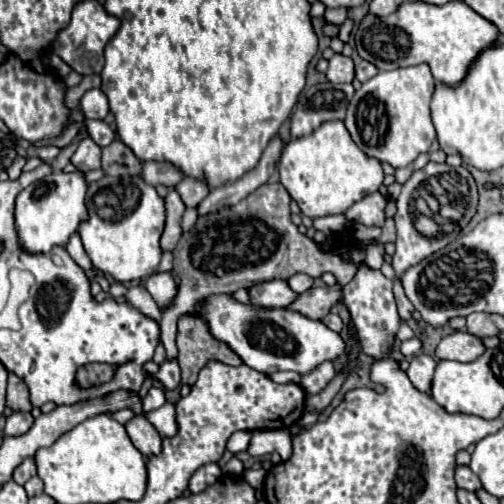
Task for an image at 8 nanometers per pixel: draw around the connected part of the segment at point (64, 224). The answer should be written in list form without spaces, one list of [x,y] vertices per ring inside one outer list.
[[[55,171],[23,189],[15,201],[15,227],[21,247],[29,253],[47,253],[55,245],[67,245],[69,237],[79,231],[79,225],[87,221],[87,187],[89,183],[81,171]]]

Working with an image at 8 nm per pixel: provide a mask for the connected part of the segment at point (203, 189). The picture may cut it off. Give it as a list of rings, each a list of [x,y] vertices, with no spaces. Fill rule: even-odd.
[[[185,177],[177,185],[177,191],[179,191],[179,195],[181,195],[181,199],[183,199],[183,203],[187,207],[195,207],[197,203],[201,203],[209,195],[211,187],[205,181],[199,181],[199,179],[193,179],[193,177]]]

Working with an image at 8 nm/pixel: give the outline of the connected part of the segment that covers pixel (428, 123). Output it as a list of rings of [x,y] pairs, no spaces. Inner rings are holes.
[[[425,63],[405,69],[379,71],[373,79],[363,83],[359,91],[355,91],[347,109],[345,127],[353,141],[369,157],[375,157],[381,163],[387,161],[395,169],[407,167],[419,153],[429,153],[431,147],[440,148],[429,109],[433,87],[435,81],[429,65]]]

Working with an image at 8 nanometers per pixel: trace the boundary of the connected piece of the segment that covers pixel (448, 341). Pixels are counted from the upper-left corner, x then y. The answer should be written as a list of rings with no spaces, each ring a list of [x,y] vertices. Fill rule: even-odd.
[[[455,331],[441,339],[441,343],[435,349],[437,359],[451,359],[451,361],[475,361],[479,355],[483,355],[485,347],[479,337],[463,331]]]

